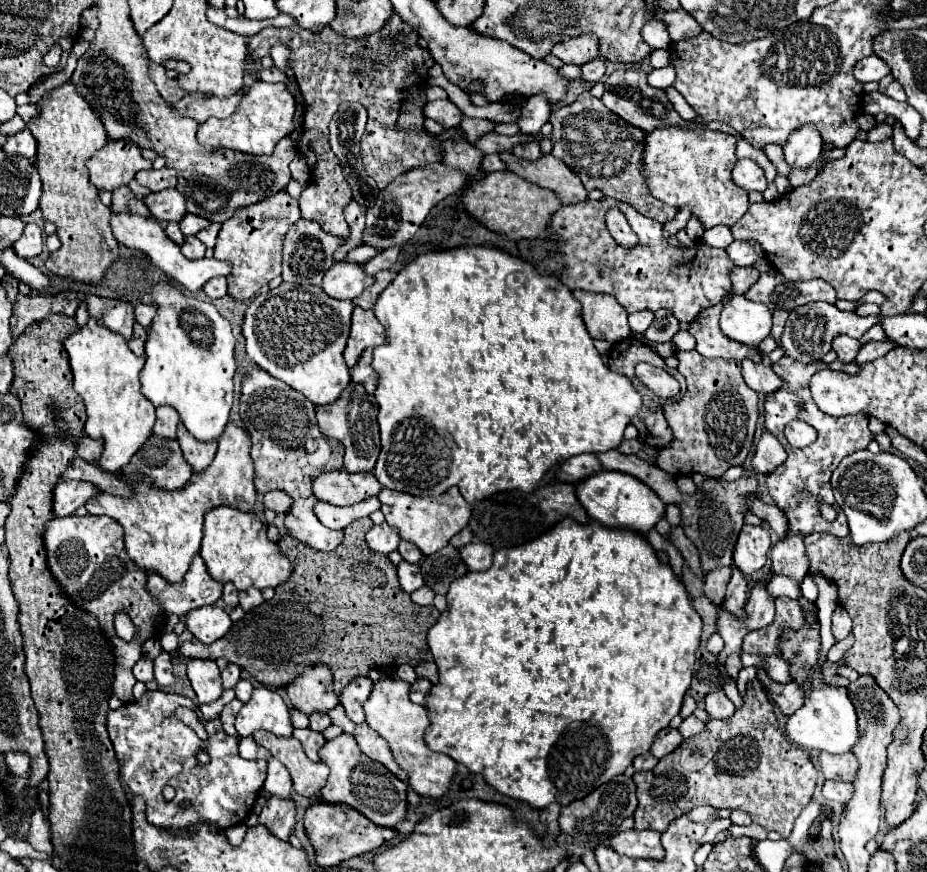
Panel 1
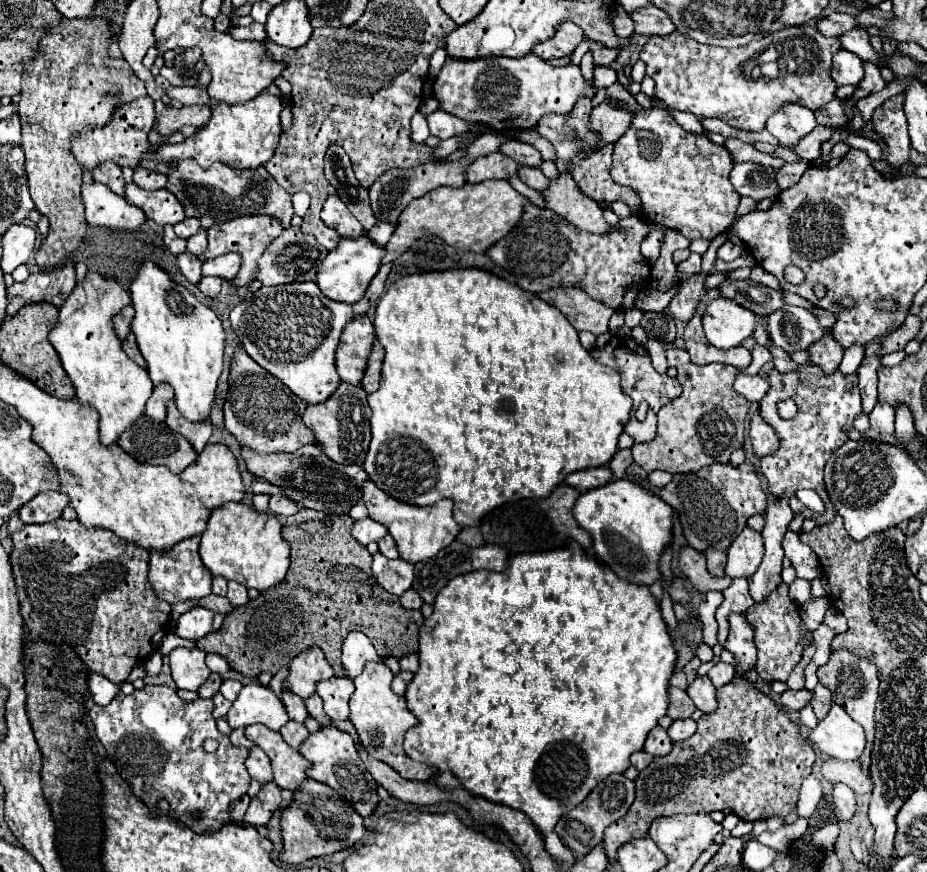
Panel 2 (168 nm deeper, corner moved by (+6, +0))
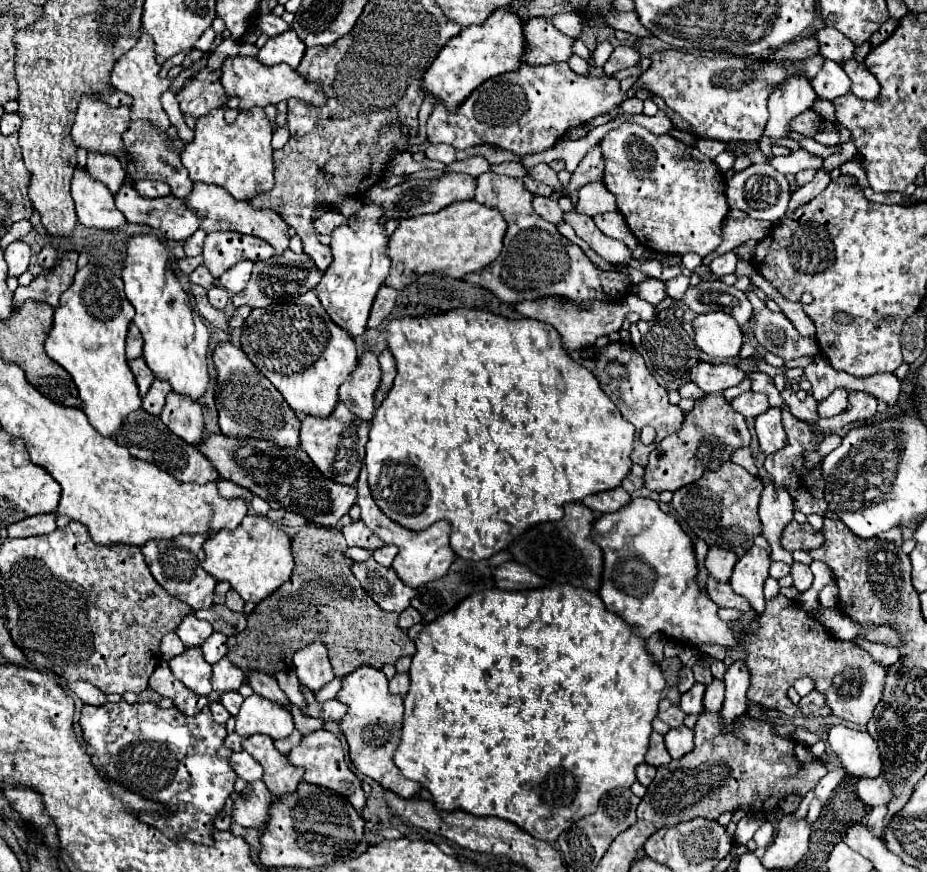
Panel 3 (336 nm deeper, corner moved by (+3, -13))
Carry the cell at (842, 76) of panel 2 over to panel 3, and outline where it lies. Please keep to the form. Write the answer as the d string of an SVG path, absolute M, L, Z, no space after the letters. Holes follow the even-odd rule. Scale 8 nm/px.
M825 60L825 66L811 78L811 86L819 98L833 100L851 90L851 80L839 66L839 62Z

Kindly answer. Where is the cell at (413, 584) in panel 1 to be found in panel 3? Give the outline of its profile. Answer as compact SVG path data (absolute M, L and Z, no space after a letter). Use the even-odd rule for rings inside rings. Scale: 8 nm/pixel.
M369 558L365 562L355 562L351 570L353 570L353 576L361 582L363 590L385 612L401 614L405 608L409 608L409 602L415 596L415 590L409 586L403 586L391 568L385 568L373 562L373 558Z

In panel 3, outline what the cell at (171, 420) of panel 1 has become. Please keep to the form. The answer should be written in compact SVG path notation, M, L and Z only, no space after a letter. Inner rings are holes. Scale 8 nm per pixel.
M155 378L153 380L153 386L149 388L149 392L145 394L143 398L143 406L149 414L153 416L159 416L163 406L165 406L165 396L171 392L171 386L169 382L161 382L161 378Z

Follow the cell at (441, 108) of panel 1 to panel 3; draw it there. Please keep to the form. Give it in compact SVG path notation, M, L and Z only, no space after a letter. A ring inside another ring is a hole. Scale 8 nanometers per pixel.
M429 144L427 150L425 150L425 156L429 160L437 160L437 162L443 162L443 164L451 164L455 160L453 156L453 146L445 146L445 144Z

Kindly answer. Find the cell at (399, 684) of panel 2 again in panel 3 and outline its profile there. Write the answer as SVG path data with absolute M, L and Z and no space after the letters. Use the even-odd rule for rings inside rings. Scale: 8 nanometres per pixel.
M395 674L395 676L389 680L389 692L391 692L391 694L405 696L407 690L409 690L409 674Z

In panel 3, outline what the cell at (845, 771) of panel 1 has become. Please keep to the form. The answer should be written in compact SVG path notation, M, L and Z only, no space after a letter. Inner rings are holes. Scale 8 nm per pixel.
M883 776L869 780L869 778L861 778L857 782L857 794L861 798L863 804L867 806L879 806L879 804L887 804L889 798L893 798L893 790L891 790L891 782Z

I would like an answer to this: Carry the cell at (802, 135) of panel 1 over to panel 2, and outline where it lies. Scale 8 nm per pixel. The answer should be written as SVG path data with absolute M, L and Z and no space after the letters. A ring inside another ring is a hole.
M788 105L768 119L766 129L780 141L780 147L794 151L802 137L818 125L814 111L802 105Z

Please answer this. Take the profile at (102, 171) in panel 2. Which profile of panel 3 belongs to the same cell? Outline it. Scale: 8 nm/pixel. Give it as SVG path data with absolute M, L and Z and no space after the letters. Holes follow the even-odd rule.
M89 154L87 158L87 172L103 182L113 194L121 188L121 180L125 178L125 170L113 154Z

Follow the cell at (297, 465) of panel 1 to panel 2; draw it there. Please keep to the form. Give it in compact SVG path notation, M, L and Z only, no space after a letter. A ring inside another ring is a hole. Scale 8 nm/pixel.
M242 347L234 351L228 383L230 391L224 405L224 425L242 445L266 455L294 453L302 445L316 445L314 433L302 421L308 403L290 393L286 385L266 373L256 361L250 361L250 355Z

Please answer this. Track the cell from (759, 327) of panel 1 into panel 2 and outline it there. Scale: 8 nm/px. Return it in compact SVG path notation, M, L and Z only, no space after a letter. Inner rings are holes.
M718 297L706 307L702 325L706 339L714 347L730 349L742 345L744 339L754 335L756 315L736 301Z

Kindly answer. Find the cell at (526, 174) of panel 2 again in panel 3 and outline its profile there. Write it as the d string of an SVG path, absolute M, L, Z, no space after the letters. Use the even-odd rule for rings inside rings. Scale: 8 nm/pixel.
M535 196L533 198L533 208L535 208L535 212L539 214L539 216L543 216L547 222L551 222L551 224L563 224L565 220L563 220L563 210L559 208L559 204L555 202L555 200L551 200L551 198L543 198L543 196Z

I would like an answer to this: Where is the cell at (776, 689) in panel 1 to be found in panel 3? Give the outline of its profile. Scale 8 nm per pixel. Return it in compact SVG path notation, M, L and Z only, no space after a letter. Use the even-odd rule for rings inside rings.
M813 690L809 696L801 698L799 708L801 708L803 716L809 716L809 718L811 716L829 716L831 714L831 710L825 702L825 696L819 690Z

